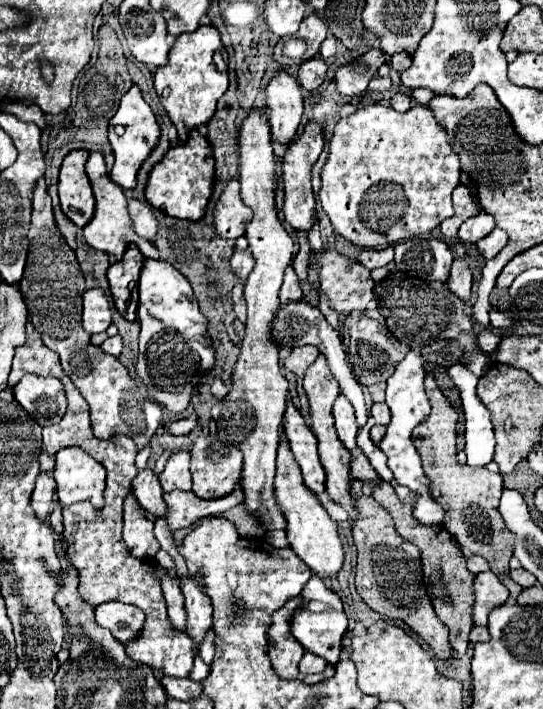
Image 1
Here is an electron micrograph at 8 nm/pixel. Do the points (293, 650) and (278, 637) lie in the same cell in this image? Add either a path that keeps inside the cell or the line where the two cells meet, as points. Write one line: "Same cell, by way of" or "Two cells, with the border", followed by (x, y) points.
Same cell, by way of (290, 647)

